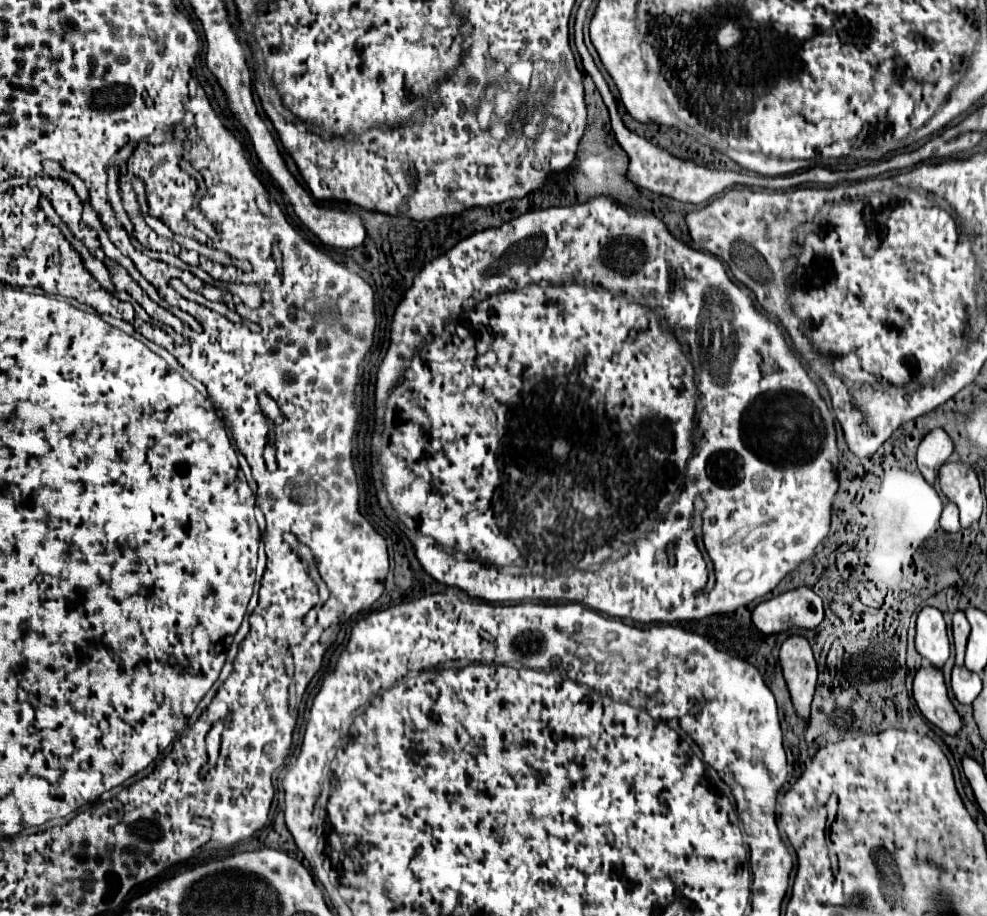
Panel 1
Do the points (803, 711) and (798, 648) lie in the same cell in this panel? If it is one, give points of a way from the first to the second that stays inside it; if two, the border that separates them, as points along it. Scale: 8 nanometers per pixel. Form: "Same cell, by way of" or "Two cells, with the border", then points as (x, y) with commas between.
Same cell, by way of (797, 680)

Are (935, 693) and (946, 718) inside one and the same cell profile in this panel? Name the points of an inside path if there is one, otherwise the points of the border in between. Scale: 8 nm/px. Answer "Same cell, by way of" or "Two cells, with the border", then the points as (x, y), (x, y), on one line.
Same cell, by way of (949, 714)

